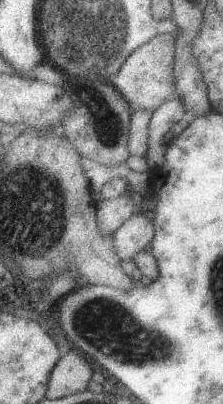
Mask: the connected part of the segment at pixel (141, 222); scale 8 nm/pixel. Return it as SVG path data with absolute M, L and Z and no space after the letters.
M134 214L112 234L114 237L114 251L118 253L120 261L132 260L135 253L149 248L154 237L154 225L144 214Z

